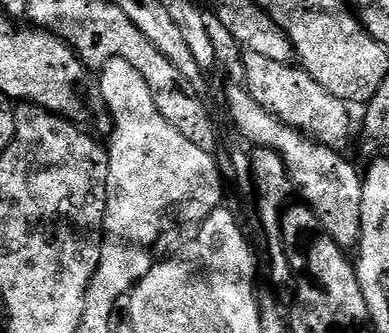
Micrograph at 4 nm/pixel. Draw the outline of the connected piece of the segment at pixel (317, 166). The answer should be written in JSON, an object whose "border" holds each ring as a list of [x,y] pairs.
{"border":[[[229,85],[225,91],[225,103],[229,106],[229,115],[238,131],[250,142],[253,147],[275,149],[279,157],[289,170],[296,192],[302,195],[304,206],[310,207],[319,217],[323,229],[341,247],[356,248],[361,242],[361,210],[363,209],[363,175],[353,163],[345,163],[340,150],[328,147],[315,141],[310,135],[304,135],[299,129],[279,121],[243,85]]]}

